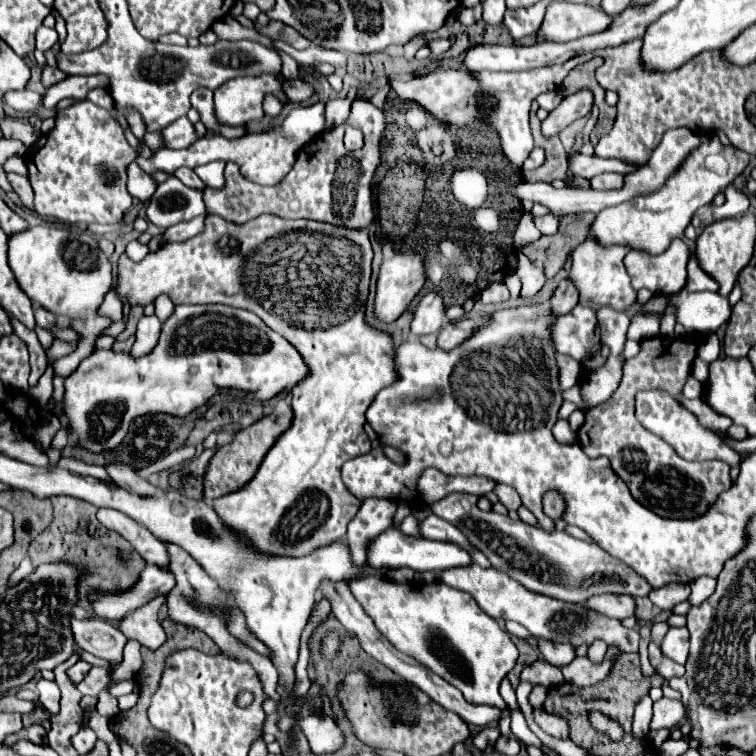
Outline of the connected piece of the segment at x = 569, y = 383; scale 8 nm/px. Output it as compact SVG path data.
M558 355L558 365L560 365L560 387L566 391L580 381L582 365L570 355Z

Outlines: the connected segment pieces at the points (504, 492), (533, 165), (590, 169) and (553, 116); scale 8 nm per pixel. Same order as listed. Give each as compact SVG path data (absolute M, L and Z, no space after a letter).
M500 483L500 485L494 487L494 493L496 493L496 497L500 499L500 503L502 503L506 509L516 511L516 509L522 505L518 493L516 493L510 485L502 485L502 483Z
M534 147L532 149L529 157L526 159L526 161L523 164L524 170L534 170L540 167L545 160L545 152L542 147Z
M574 155L570 157L570 167L578 177L584 179L592 179L594 175L600 173L620 173L620 175L630 175L632 171L638 171L638 165L632 165L628 161L620 161L620 159L602 159L596 155Z
M580 89L568 97L564 97L564 101L548 115L548 119L542 121L542 133L546 137L558 135L572 121L586 117L590 113L592 105L594 105L594 95L590 89Z

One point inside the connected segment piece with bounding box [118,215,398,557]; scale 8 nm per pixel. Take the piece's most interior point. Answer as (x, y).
(309, 281)

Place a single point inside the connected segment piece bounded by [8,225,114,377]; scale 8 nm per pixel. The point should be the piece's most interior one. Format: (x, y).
(61, 268)

